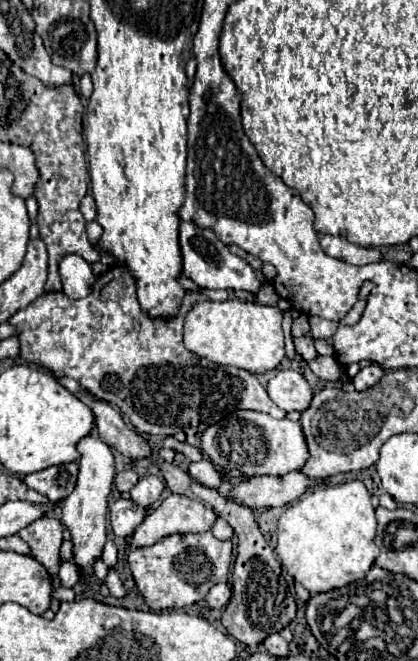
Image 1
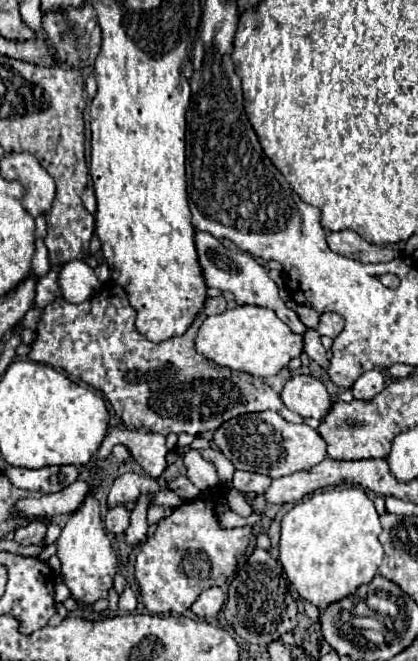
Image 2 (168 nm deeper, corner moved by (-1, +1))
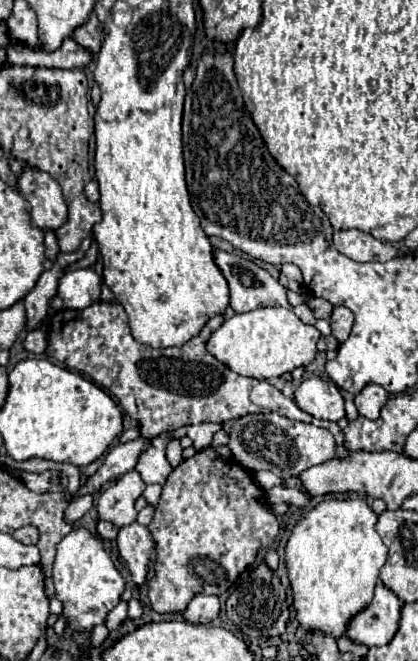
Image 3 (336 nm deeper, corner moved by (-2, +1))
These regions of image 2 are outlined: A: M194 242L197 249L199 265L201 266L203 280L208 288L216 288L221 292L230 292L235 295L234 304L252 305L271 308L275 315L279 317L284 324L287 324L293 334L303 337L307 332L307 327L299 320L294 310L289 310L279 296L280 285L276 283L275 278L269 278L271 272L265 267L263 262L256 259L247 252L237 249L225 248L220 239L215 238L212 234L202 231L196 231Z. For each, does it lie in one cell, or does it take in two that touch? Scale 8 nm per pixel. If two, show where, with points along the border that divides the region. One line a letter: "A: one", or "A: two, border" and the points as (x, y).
A: one

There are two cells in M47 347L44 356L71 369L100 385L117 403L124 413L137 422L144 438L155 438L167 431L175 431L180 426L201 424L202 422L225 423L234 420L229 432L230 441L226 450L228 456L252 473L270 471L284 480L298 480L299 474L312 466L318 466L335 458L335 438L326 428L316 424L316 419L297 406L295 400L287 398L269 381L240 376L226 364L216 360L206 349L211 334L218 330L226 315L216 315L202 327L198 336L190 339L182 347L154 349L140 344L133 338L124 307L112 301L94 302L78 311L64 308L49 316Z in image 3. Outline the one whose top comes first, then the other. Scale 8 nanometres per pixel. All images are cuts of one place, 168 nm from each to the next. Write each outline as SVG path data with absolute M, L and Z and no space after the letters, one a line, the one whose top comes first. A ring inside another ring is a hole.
M112 301L94 302L78 311L64 308L49 316L44 356L100 385L124 413L137 422L144 438L155 438L180 426L202 422L225 423L247 414L277 413L294 421L316 423L316 419L287 398L269 381L240 376L216 360L206 349L211 334L226 315L216 315L198 336L182 347L154 349L133 338L124 307Z
M277 413L247 414L234 421L229 432L228 456L252 473L270 471L284 480L298 480L299 474L335 458L335 438L316 423L290 420Z

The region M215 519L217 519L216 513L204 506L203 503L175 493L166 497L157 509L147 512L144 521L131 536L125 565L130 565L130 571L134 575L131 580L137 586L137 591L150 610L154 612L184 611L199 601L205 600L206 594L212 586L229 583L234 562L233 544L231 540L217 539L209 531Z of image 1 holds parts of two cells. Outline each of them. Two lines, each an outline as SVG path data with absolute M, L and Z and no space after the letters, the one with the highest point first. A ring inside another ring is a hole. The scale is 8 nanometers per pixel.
M171 493L157 509L147 512L131 536L130 548L145 547L174 533L201 533L212 528L216 513L199 501Z
M211 531L201 533L174 533L152 545L128 549L126 566L130 565L132 582L145 605L154 612L184 611L199 601L216 584L227 584L234 562L231 540L217 539Z

